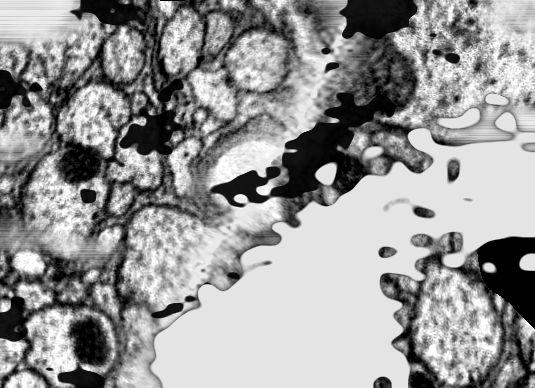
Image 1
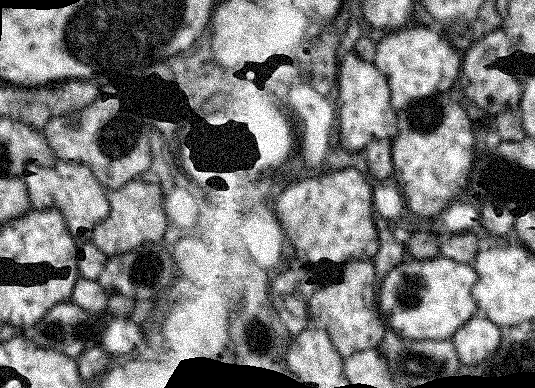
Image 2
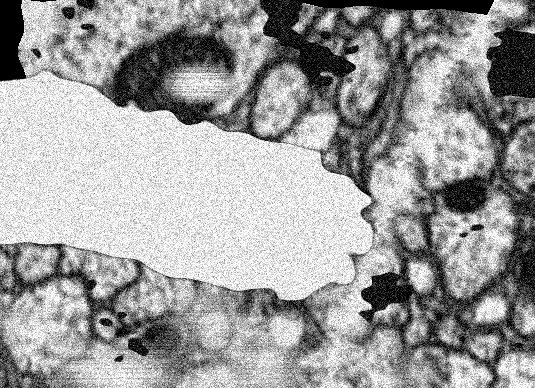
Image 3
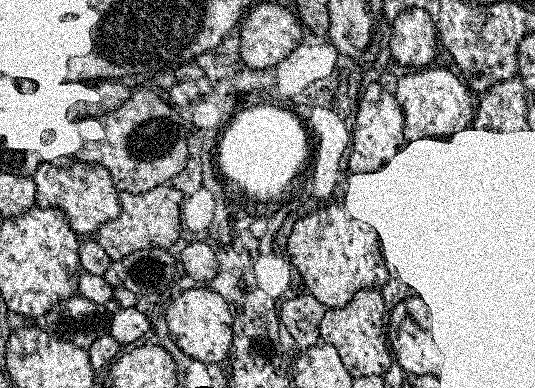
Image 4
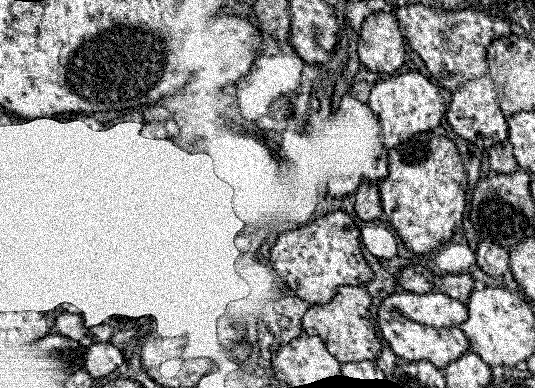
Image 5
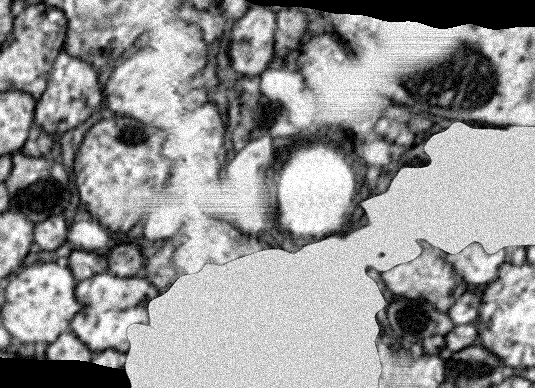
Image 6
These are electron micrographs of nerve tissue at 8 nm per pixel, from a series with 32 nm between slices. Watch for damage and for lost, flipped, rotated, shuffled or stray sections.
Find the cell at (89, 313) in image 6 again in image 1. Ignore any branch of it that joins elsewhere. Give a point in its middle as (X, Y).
(71, 347)

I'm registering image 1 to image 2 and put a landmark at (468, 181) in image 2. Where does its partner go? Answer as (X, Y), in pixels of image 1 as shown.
(22, 227)

